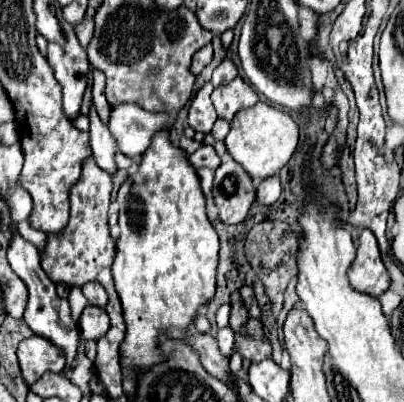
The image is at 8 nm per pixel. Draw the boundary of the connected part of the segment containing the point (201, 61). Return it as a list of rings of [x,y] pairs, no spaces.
[[[207,44],[207,46],[203,46],[199,52],[195,52],[193,64],[191,64],[191,72],[201,74],[201,70],[203,70],[211,60],[213,60],[213,46]]]

